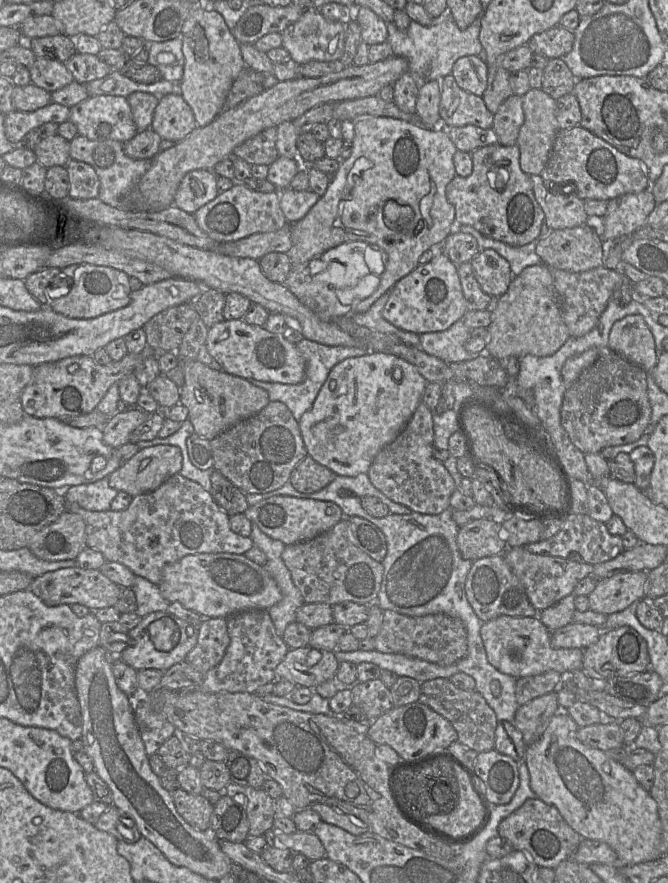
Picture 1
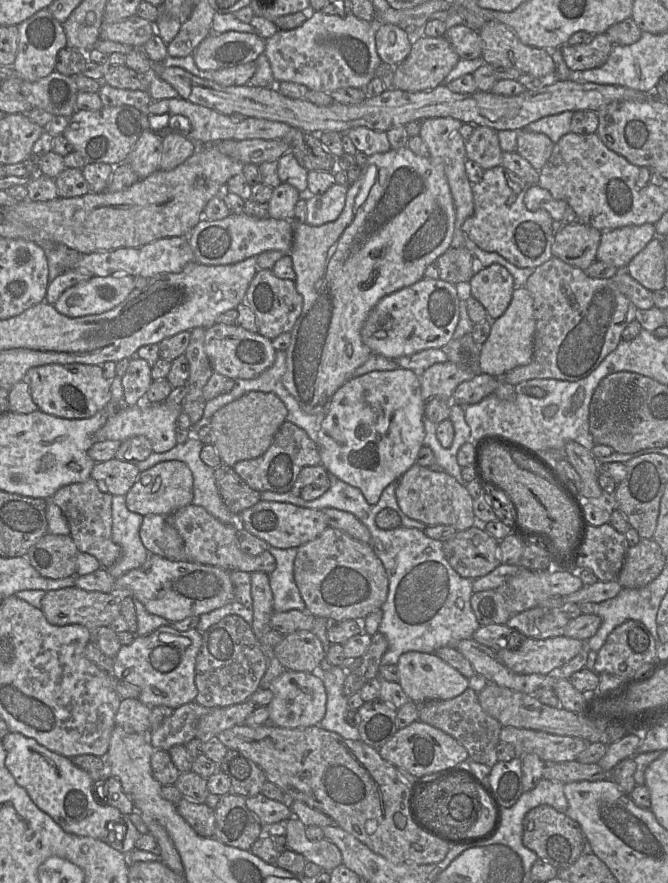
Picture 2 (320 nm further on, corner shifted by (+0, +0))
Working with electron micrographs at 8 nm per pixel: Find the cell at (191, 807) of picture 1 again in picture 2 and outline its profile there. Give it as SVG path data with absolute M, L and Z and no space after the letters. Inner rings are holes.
M182 797L177 803L178 813L193 828L193 830L203 837L213 837L215 832L215 813L205 803L195 803Z

